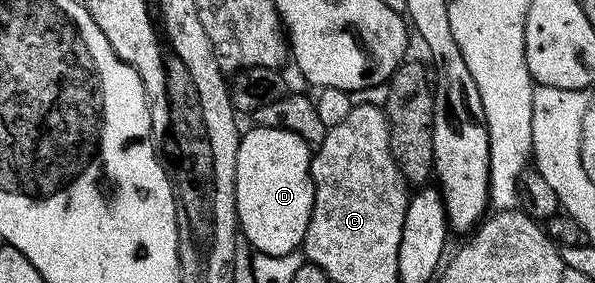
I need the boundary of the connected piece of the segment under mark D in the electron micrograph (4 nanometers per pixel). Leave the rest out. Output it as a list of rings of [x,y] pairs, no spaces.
[[[251,127],[240,136],[235,168],[235,210],[239,216],[239,233],[247,236],[254,252],[283,256],[302,246],[315,198],[311,182],[312,156],[312,146],[284,129]]]

